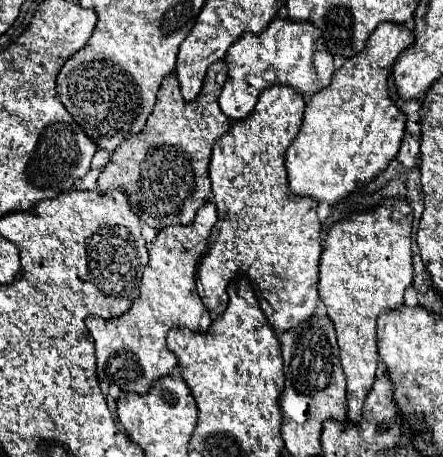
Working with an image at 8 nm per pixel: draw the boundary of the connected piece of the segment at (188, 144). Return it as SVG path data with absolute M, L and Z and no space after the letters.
M216 61L208 67L202 91L194 101L184 101L174 73L166 75L158 91L158 101L146 127L120 143L110 155L110 161L98 177L98 191L126 191L140 219L154 229L168 225L188 225L196 211L210 199L208 163L214 139L230 129L230 119L222 113L218 97L226 81L226 61Z

